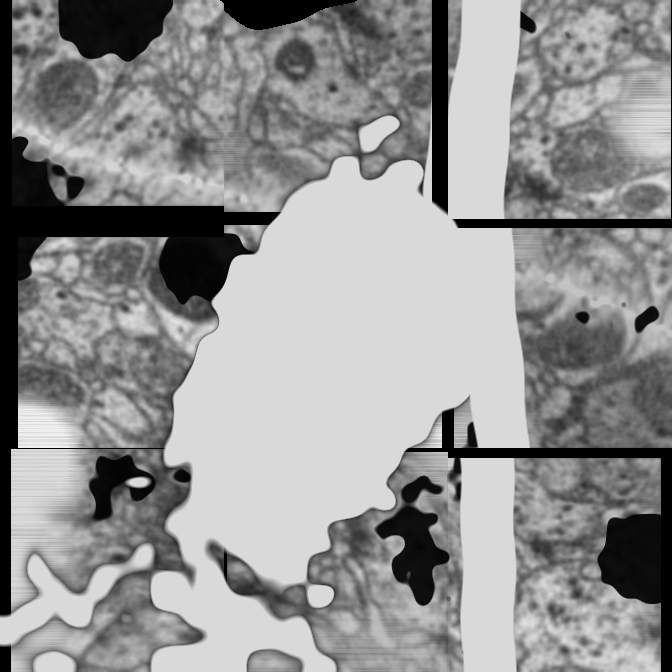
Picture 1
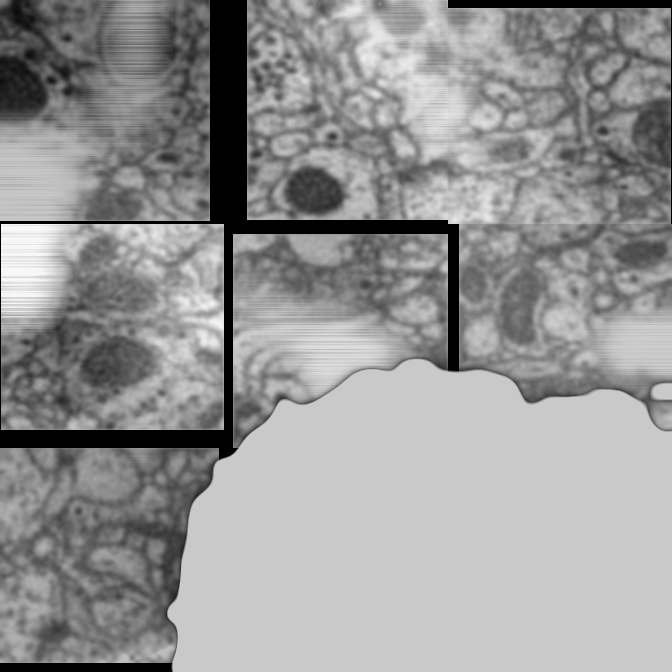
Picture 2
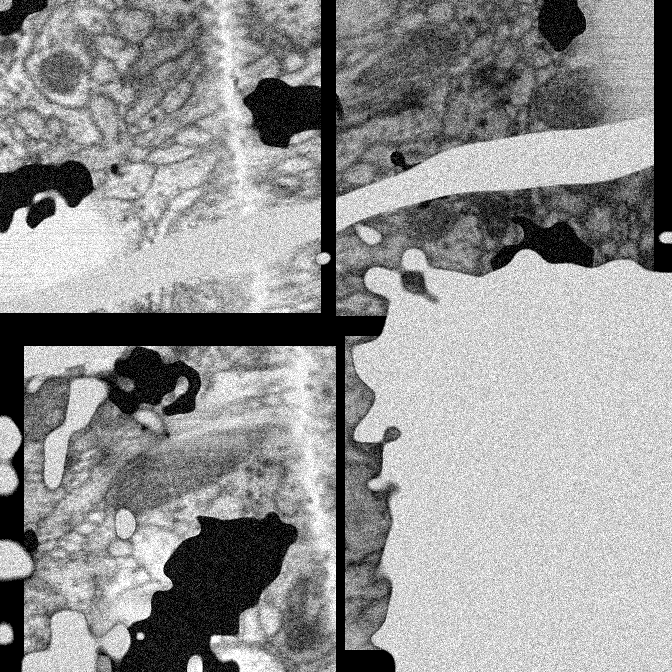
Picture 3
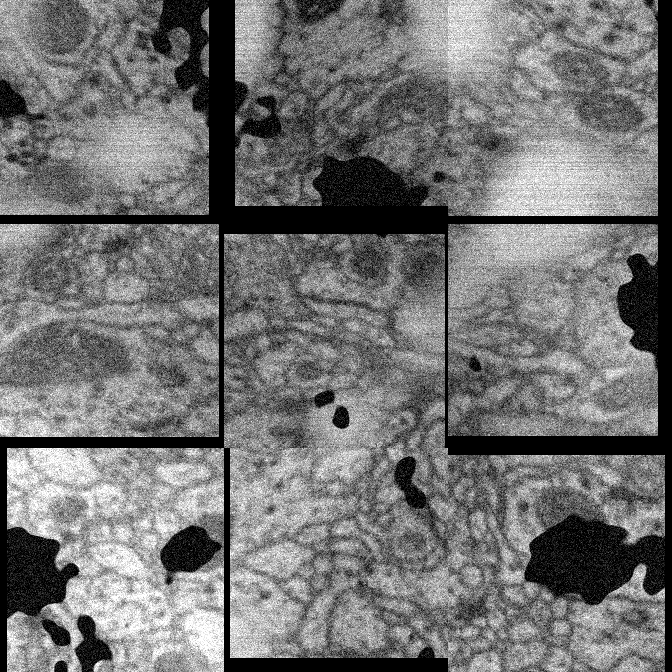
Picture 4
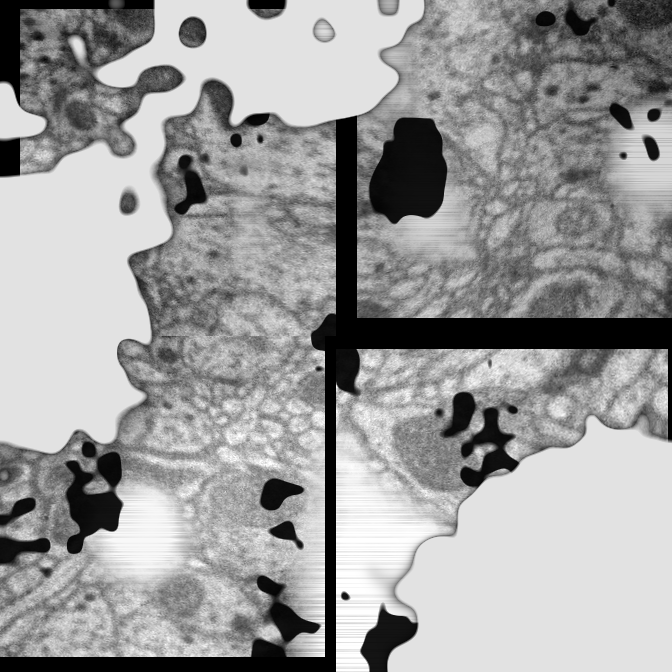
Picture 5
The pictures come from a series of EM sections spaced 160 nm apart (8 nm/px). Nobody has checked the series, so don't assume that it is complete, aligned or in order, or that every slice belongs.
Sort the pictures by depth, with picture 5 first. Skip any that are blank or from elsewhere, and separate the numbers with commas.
5, 1, 2, 4, 3

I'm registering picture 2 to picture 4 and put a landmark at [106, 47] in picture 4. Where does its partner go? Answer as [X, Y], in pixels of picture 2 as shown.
[191, 66]

